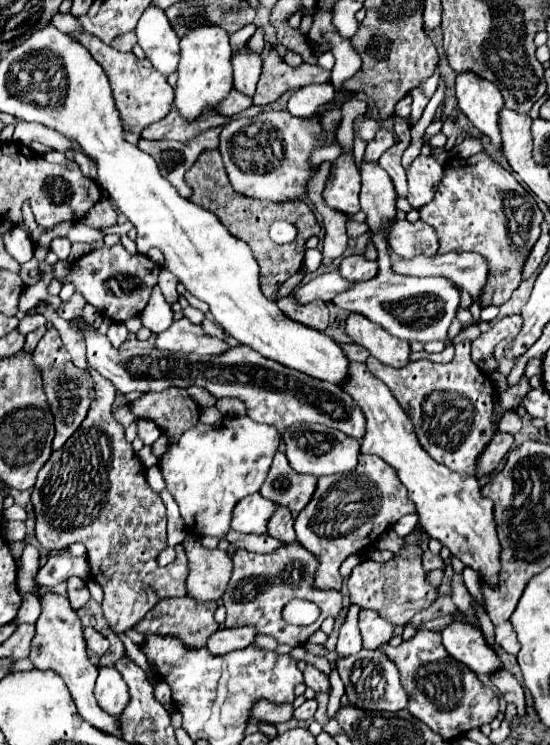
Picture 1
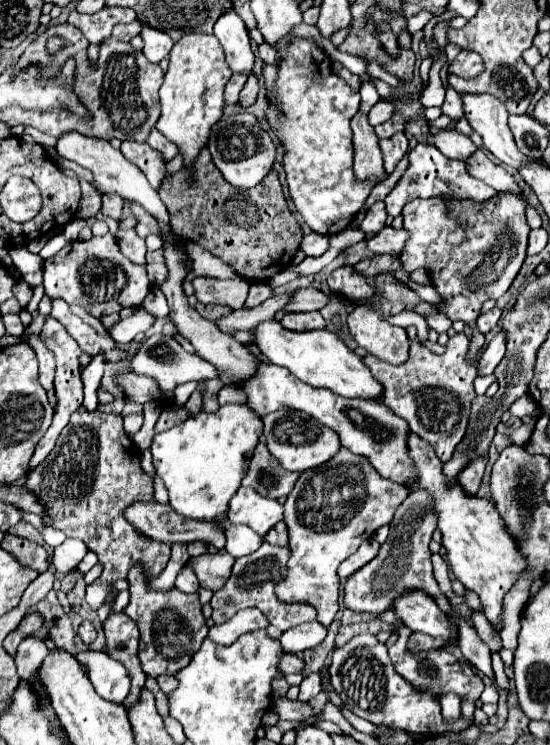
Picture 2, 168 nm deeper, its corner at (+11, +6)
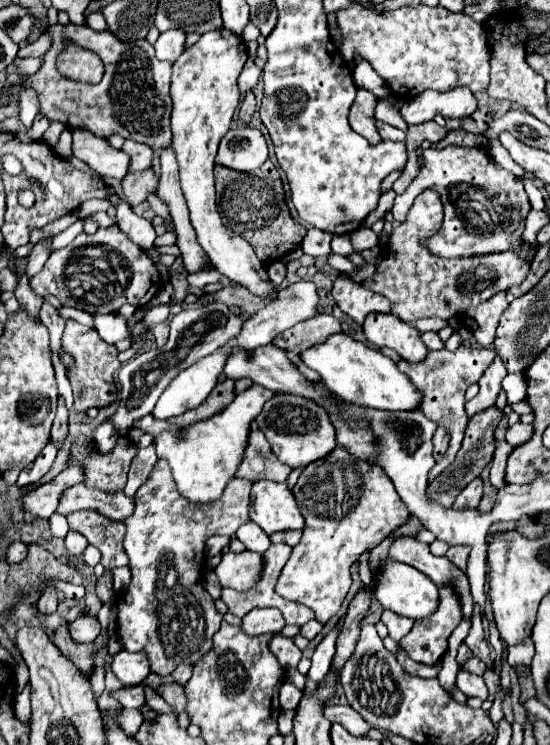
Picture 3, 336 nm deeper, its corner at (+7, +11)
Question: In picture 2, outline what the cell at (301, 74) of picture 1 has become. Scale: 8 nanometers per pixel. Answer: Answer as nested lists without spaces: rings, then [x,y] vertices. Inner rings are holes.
[[[250,73],[244,89],[240,91],[240,105],[242,107],[250,107],[256,101],[256,97],[258,97],[258,89],[260,89],[260,77]]]

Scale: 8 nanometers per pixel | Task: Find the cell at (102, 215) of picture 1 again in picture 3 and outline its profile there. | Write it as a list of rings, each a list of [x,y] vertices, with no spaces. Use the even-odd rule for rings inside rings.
[[[150,168],[148,172],[132,172],[122,180],[122,190],[132,206],[144,202],[148,194],[154,194],[158,190],[158,176]]]

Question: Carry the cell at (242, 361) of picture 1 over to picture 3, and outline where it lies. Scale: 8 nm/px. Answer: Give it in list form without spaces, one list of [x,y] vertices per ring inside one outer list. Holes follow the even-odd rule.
[[[346,404],[344,410],[350,418],[368,418],[372,422],[372,432],[378,440],[380,454],[378,464],[384,468],[384,472],[390,476],[392,484],[396,486],[396,492],[400,494],[402,502],[408,506],[410,514],[416,516],[436,538],[454,544],[468,544],[474,552],[474,561],[467,561],[466,576],[470,583],[473,601],[480,606],[480,612],[485,616],[486,582],[486,536],[492,522],[490,514],[482,514],[478,510],[452,510],[444,508],[440,504],[430,502],[426,488],[428,488],[428,472],[434,466],[432,458],[432,436],[436,432],[436,424],[428,420],[422,412],[380,412],[374,408],[362,408],[362,406],[350,406]]]

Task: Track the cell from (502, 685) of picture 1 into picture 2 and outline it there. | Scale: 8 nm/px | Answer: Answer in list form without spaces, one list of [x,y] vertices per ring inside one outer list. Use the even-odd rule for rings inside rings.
[[[456,619],[456,623],[458,623],[458,647],[462,655],[466,657],[466,661],[472,667],[476,667],[480,673],[484,673],[486,677],[494,679],[494,671],[490,663],[490,649],[482,643],[482,639],[476,635],[470,623],[462,619]]]

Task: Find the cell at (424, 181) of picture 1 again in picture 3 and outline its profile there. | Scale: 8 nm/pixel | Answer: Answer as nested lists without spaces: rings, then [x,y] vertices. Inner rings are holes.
[[[446,146],[442,150],[428,148],[424,150],[426,164],[420,168],[418,176],[410,182],[404,194],[396,196],[392,214],[394,220],[404,222],[412,206],[412,200],[420,190],[434,188],[442,196],[444,204],[444,224],[436,236],[426,238],[426,248],[440,258],[458,258],[458,256],[482,256],[492,252],[516,252],[524,262],[534,260],[534,252],[522,242],[524,220],[532,210],[528,194],[516,176],[502,166],[498,166],[486,148],[464,148],[464,146]]]

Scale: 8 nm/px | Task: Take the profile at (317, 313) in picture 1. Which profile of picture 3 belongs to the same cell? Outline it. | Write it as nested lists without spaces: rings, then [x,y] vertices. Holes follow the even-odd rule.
[[[316,314],[314,318],[308,318],[292,326],[288,332],[282,332],[280,336],[276,336],[272,344],[300,356],[300,352],[324,342],[328,336],[338,332],[342,332],[338,318],[330,314]]]

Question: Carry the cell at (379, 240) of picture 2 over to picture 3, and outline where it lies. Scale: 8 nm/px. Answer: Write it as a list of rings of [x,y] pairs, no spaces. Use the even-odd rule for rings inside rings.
[[[360,226],[358,230],[354,230],[354,232],[350,234],[350,242],[352,242],[352,246],[354,246],[356,252],[362,252],[362,250],[368,250],[368,248],[378,246],[380,238],[378,238],[378,234],[374,234],[370,228]]]

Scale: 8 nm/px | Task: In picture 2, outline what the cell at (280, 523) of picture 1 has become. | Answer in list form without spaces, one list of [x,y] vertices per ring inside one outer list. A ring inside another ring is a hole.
[[[280,521],[280,525],[274,525],[272,531],[268,531],[264,539],[268,543],[272,543],[272,545],[288,545],[288,529],[286,529],[286,523]]]

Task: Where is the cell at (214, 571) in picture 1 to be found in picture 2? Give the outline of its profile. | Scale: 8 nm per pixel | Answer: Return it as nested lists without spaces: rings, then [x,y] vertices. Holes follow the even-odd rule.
[[[216,551],[216,553],[204,553],[198,557],[190,557],[184,567],[190,567],[196,573],[200,587],[218,591],[226,583],[232,563],[234,563],[232,555],[228,555],[226,551]]]

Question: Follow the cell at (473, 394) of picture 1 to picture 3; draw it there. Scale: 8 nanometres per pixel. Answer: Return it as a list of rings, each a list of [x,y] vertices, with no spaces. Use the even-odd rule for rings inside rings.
[[[460,346],[458,350],[450,352],[450,350],[438,350],[438,352],[428,352],[426,360],[418,362],[418,364],[410,364],[406,360],[398,362],[400,372],[404,372],[412,384],[416,388],[422,390],[424,398],[420,404],[420,412],[424,412],[430,420],[434,420],[440,426],[448,428],[450,434],[450,448],[446,450],[446,454],[436,462],[436,466],[432,468],[432,472],[428,474],[428,480],[436,480],[444,468],[448,468],[452,464],[452,460],[456,458],[456,452],[460,450],[462,438],[464,438],[464,430],[468,424],[468,416],[464,412],[464,394],[468,390],[470,384],[478,382],[480,376],[486,372],[486,368],[494,362],[496,352],[490,348],[480,348],[480,346]]]

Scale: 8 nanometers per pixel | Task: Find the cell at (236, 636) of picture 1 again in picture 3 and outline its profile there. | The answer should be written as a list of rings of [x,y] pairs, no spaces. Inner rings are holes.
[[[254,608],[242,618],[242,630],[248,636],[278,634],[286,626],[284,616],[276,608]]]

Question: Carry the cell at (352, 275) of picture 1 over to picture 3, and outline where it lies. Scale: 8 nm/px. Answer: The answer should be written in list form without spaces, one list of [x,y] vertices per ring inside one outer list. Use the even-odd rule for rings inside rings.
[[[340,274],[338,280],[334,282],[332,296],[334,296],[338,308],[360,326],[370,312],[376,312],[376,314],[388,314],[390,312],[390,304],[384,296],[374,294],[372,290],[364,288],[362,284],[352,282],[344,274]]]

